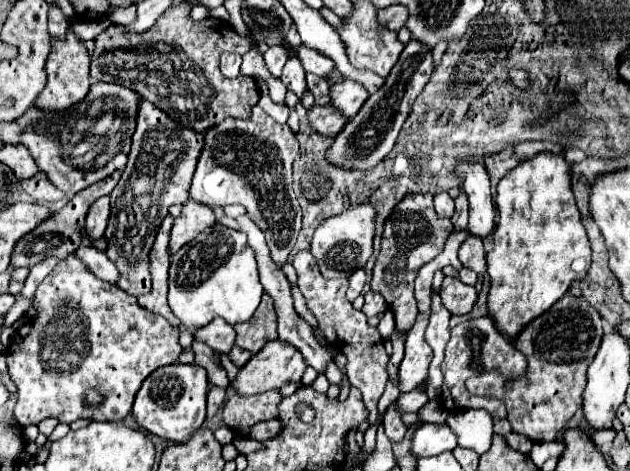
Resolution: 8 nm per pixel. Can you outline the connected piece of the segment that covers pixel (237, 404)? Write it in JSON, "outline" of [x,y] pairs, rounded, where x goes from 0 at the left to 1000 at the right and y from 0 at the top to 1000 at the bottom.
{"outline":[[[444,830],[413,834],[403,843],[368,839],[356,860],[356,902],[378,928],[394,928],[400,907],[413,894],[441,890],[441,860],[448,851]]]}

